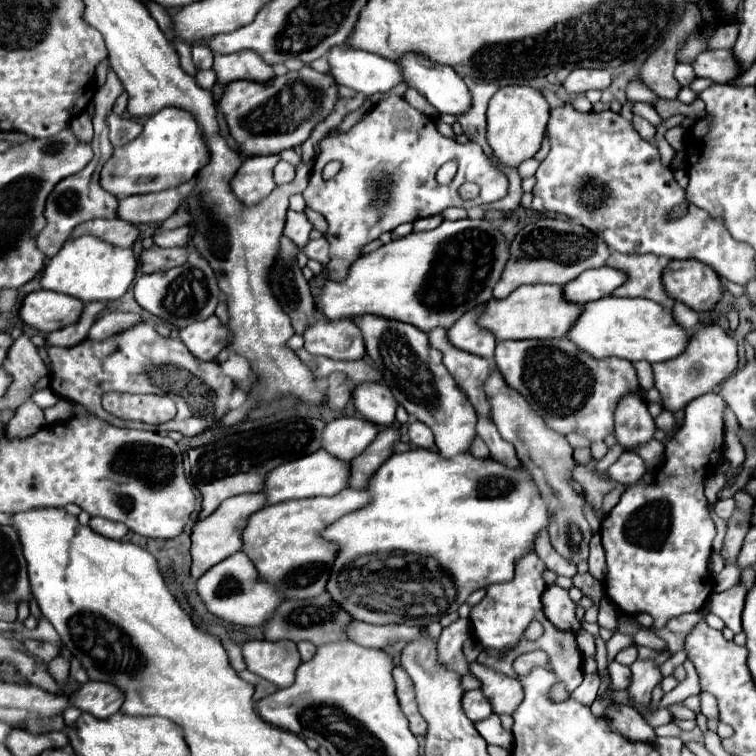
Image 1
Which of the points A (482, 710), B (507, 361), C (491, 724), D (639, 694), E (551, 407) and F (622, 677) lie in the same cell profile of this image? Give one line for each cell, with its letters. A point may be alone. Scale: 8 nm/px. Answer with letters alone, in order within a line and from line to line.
A
B E
C
D
F

